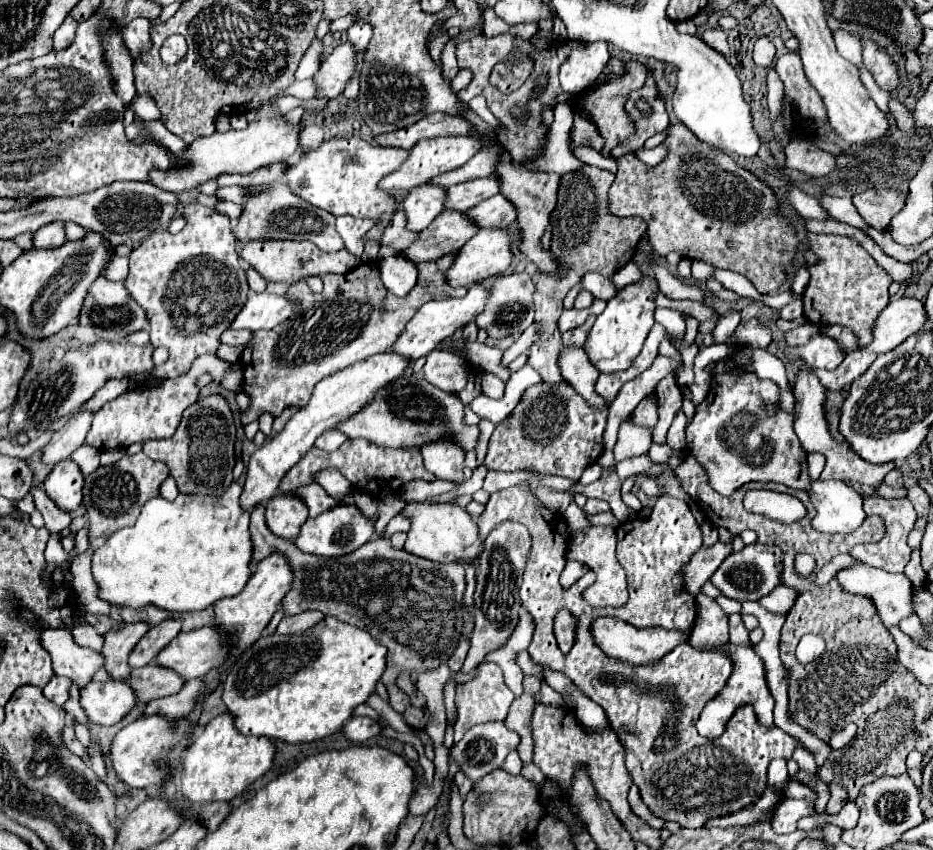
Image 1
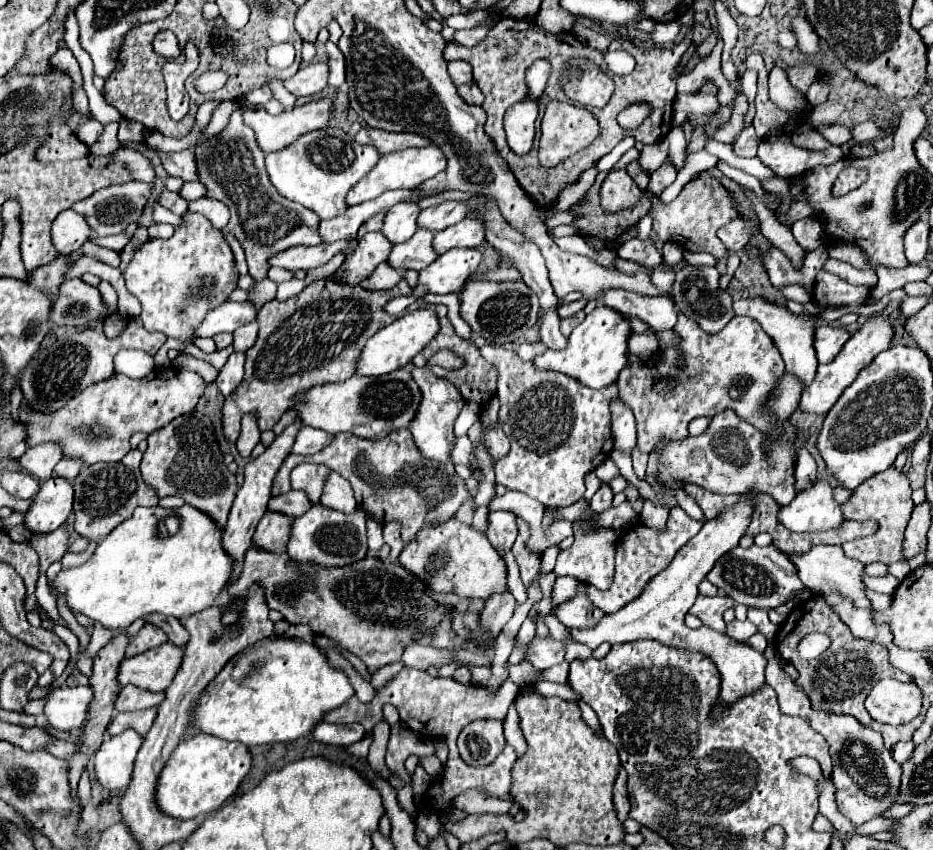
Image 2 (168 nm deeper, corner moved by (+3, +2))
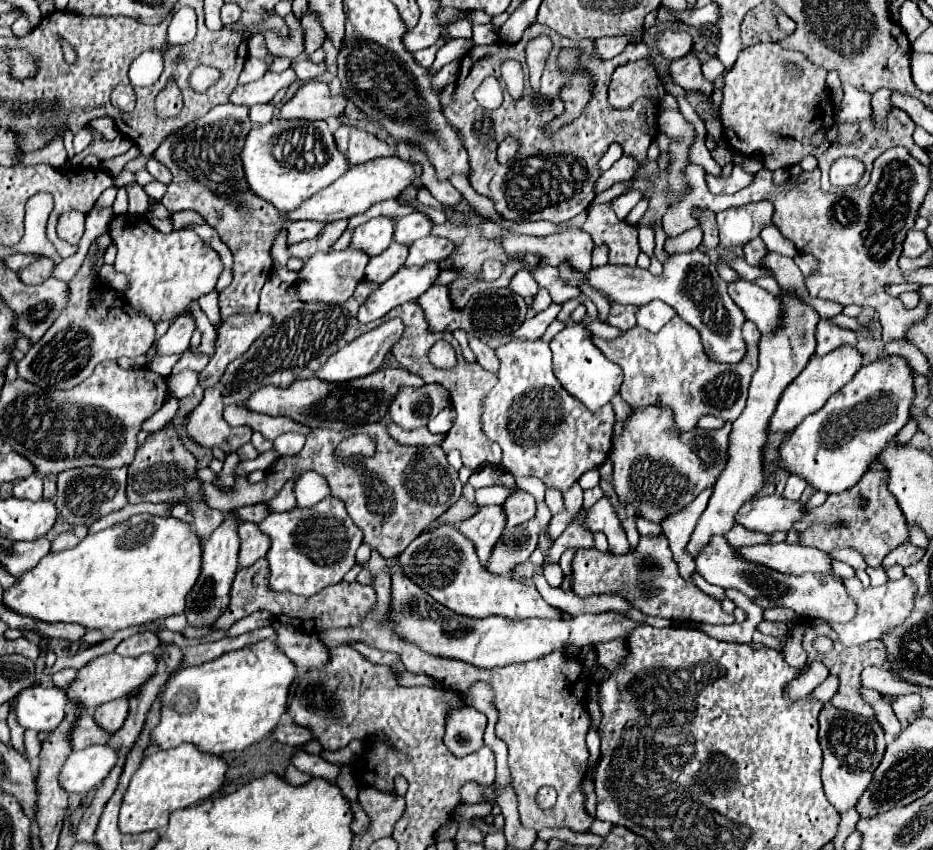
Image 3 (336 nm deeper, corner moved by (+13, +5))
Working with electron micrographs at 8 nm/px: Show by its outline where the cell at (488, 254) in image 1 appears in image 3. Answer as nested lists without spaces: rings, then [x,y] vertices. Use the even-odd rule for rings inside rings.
[[[433,262],[425,264],[423,268],[421,266],[401,268],[395,276],[391,276],[387,282],[383,282],[377,290],[369,294],[369,298],[357,312],[357,320],[361,320],[361,324],[367,324],[383,318],[395,306],[419,298],[437,276],[439,268]]]

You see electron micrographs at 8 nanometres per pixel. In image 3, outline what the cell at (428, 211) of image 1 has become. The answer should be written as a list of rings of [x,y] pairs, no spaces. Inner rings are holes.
[[[379,216],[373,218],[361,226],[357,226],[353,230],[353,238],[351,238],[351,248],[369,254],[371,258],[381,254],[383,250],[389,248],[389,244],[393,242],[393,220]]]

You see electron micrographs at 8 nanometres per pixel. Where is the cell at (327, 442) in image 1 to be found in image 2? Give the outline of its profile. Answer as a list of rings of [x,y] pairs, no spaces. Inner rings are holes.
[[[303,425],[299,435],[297,435],[297,441],[293,445],[293,453],[299,453],[299,455],[317,453],[323,447],[327,447],[327,443],[331,443],[331,439],[335,439],[335,435],[331,435],[331,433],[323,431],[323,429]]]

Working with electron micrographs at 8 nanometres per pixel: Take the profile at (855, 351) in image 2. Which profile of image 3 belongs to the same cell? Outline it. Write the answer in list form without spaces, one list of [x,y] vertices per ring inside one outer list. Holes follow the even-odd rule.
[[[841,346],[825,356],[813,356],[809,360],[809,364],[805,366],[805,370],[787,386],[785,390],[785,404],[789,410],[777,410],[769,420],[769,432],[789,432],[793,428],[797,428],[805,416],[817,412],[821,406],[825,406],[825,402],[829,400],[829,396],[833,396],[837,390],[841,390],[853,376],[855,372],[861,368],[863,364],[863,356],[857,352],[857,348],[853,346]]]

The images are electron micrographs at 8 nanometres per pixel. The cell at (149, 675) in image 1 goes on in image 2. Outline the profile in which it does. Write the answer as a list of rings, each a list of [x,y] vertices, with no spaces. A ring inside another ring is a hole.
[[[127,685],[119,693],[115,709],[117,711],[137,711],[137,709],[155,707],[161,701],[163,701],[163,691],[153,693],[153,691],[143,691],[141,687],[135,687],[135,685]]]

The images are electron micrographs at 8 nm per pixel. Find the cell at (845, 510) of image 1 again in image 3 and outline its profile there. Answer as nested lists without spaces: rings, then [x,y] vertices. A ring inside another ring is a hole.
[[[763,496],[753,498],[745,504],[735,516],[735,524],[751,530],[773,534],[779,530],[791,530],[795,520],[805,514],[805,506],[801,502],[787,500],[783,496]]]

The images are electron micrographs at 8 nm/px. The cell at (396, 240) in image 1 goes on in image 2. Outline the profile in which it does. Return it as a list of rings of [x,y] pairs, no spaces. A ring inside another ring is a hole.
[[[375,231],[375,233],[367,233],[359,245],[357,251],[345,259],[343,269],[345,269],[345,279],[343,283],[347,285],[357,285],[359,281],[363,281],[365,277],[371,275],[371,271],[387,261],[387,255],[391,253],[393,243],[383,235],[383,231]]]

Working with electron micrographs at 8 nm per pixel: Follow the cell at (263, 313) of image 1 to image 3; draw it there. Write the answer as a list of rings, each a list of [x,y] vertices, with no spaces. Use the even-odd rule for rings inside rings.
[[[179,316],[165,336],[155,342],[157,356],[171,356],[171,354],[183,354],[189,348],[189,338],[195,330],[195,322],[189,316]]]

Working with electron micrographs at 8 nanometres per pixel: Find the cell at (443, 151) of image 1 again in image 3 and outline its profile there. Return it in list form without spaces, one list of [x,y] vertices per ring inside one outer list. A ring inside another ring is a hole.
[[[389,156],[389,158],[375,158],[365,164],[351,166],[349,172],[339,176],[329,188],[323,188],[321,192],[313,194],[301,208],[289,212],[289,220],[317,220],[317,222],[335,222],[335,220],[347,220],[355,214],[363,214],[373,204],[383,200],[395,200],[411,182],[413,178],[421,176],[421,166],[411,164],[407,160]]]

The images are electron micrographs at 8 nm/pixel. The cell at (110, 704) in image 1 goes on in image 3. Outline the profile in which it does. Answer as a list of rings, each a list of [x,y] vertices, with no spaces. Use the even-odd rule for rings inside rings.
[[[31,686],[19,692],[15,714],[17,722],[25,730],[51,732],[65,718],[65,706],[69,704],[67,692],[61,688]]]

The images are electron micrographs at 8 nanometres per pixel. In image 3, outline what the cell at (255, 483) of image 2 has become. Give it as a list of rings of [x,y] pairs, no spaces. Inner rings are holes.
[[[229,512],[225,516],[223,524],[209,536],[209,540],[203,546],[201,574],[199,574],[197,584],[193,586],[193,590],[187,596],[187,604],[185,604],[185,612],[183,612],[191,626],[197,626],[197,628],[211,626],[229,606],[229,592],[231,592],[233,576],[239,570],[239,566],[237,566],[237,552],[239,552],[237,526],[239,526],[237,516],[233,512]]]

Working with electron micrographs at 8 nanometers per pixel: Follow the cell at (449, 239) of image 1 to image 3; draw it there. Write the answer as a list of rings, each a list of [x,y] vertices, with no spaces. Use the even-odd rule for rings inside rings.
[[[393,242],[385,252],[369,260],[365,268],[365,280],[383,284],[405,264],[405,258],[407,258],[407,246]]]

